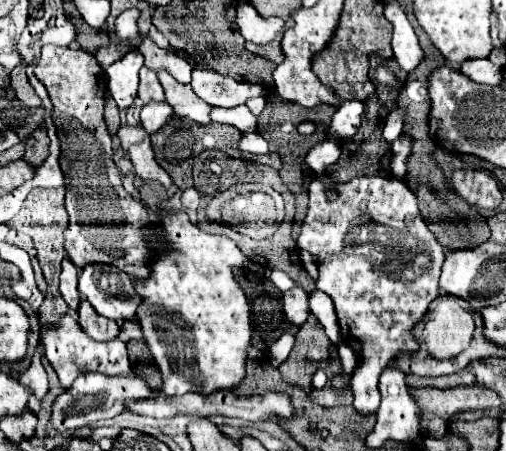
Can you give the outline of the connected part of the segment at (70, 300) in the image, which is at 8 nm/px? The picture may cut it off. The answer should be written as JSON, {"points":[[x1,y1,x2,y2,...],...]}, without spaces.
{"points":[[65,257,63,263,61,263,59,291,61,291,63,299,67,301,67,305,77,305,81,301,79,291,77,291,77,275,79,275,79,269,73,267,73,261,69,257]]}

